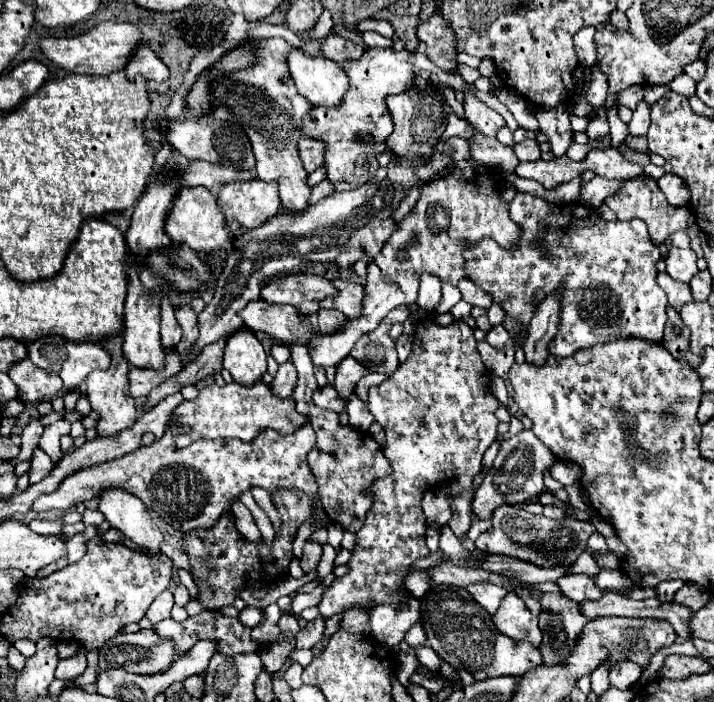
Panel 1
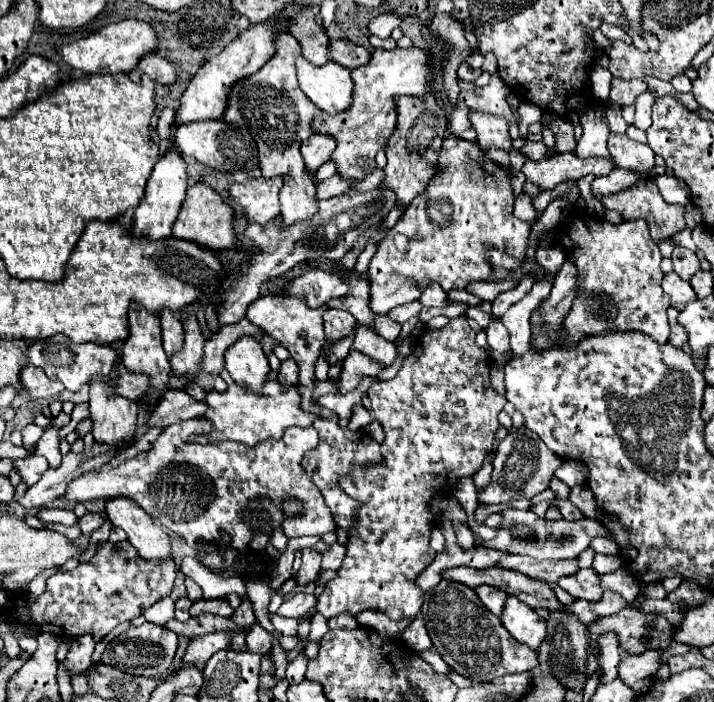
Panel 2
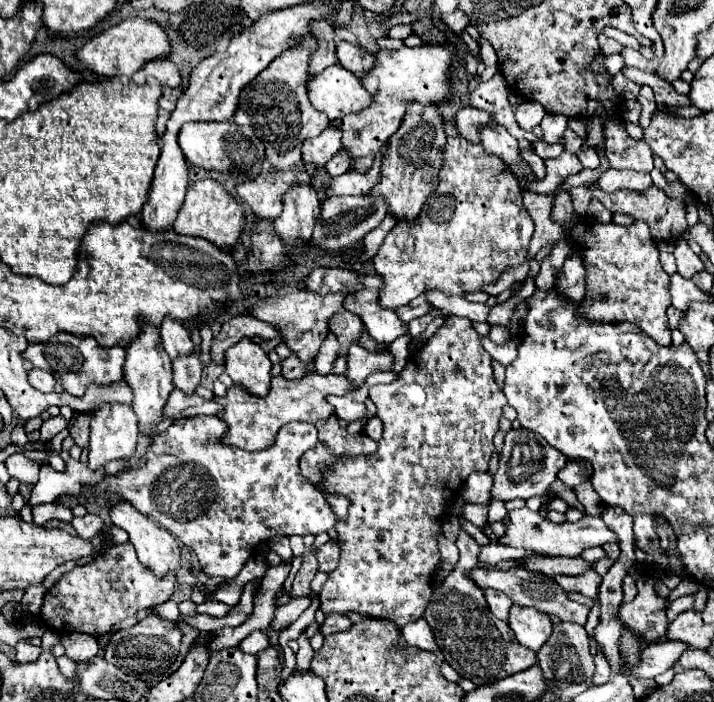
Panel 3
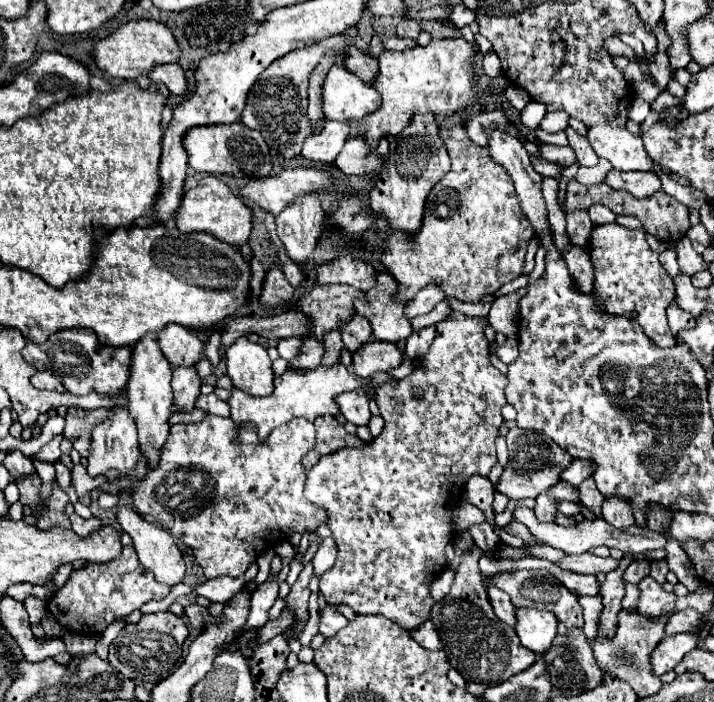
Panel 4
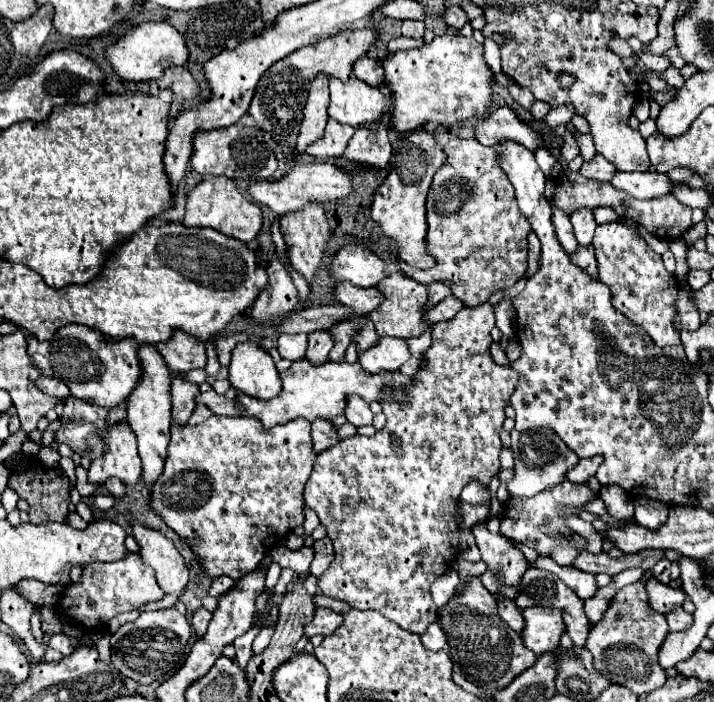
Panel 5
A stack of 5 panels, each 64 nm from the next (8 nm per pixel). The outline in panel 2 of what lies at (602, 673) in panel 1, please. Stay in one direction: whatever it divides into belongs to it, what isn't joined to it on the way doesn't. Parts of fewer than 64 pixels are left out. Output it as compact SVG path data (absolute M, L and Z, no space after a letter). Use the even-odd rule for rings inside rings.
M606 632L606 636L600 636L598 642L602 646L602 656L598 658L598 664L604 670L604 676L602 676L602 684L604 684L616 678L616 672L620 666L620 644L614 632Z

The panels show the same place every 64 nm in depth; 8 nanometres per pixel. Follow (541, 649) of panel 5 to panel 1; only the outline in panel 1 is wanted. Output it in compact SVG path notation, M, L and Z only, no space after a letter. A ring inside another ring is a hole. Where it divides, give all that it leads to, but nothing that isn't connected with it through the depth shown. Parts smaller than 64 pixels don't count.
M506 594L498 612L492 614L496 628L510 636L512 640L526 640L532 646L540 646L542 632L538 628L538 618L526 608L526 604L516 594Z

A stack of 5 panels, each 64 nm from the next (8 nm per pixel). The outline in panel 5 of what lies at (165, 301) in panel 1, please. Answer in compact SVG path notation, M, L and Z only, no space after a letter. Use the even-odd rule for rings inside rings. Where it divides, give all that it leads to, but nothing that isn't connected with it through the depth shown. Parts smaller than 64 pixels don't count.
M174 332L174 336L168 342L156 344L156 350L162 354L170 370L186 372L192 368L204 368L206 366L206 346L192 336L186 336L184 332Z

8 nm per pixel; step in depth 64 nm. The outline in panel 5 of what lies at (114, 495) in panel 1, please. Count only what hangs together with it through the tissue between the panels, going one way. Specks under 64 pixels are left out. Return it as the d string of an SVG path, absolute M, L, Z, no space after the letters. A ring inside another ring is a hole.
M132 522L132 526L134 526L134 538L140 544L140 556L144 564L154 568L158 586L166 594L184 592L190 574L188 574L188 566L184 564L184 558L174 548L174 544L160 532L154 532L138 522Z

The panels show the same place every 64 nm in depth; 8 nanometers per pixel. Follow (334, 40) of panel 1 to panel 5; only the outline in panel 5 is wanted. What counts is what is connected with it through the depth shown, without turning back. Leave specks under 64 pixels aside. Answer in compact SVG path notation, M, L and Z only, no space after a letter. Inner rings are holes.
M368 56L354 64L354 76L376 88L384 84L384 70L382 70L380 62L374 58L368 58Z

